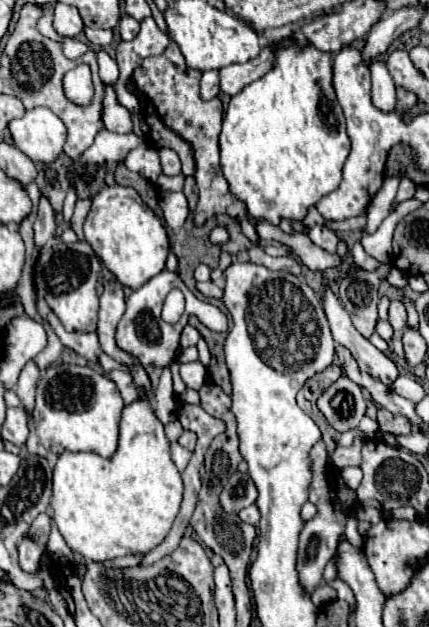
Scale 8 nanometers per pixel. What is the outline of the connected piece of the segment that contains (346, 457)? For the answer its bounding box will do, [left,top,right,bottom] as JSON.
[334,439,362,469]

